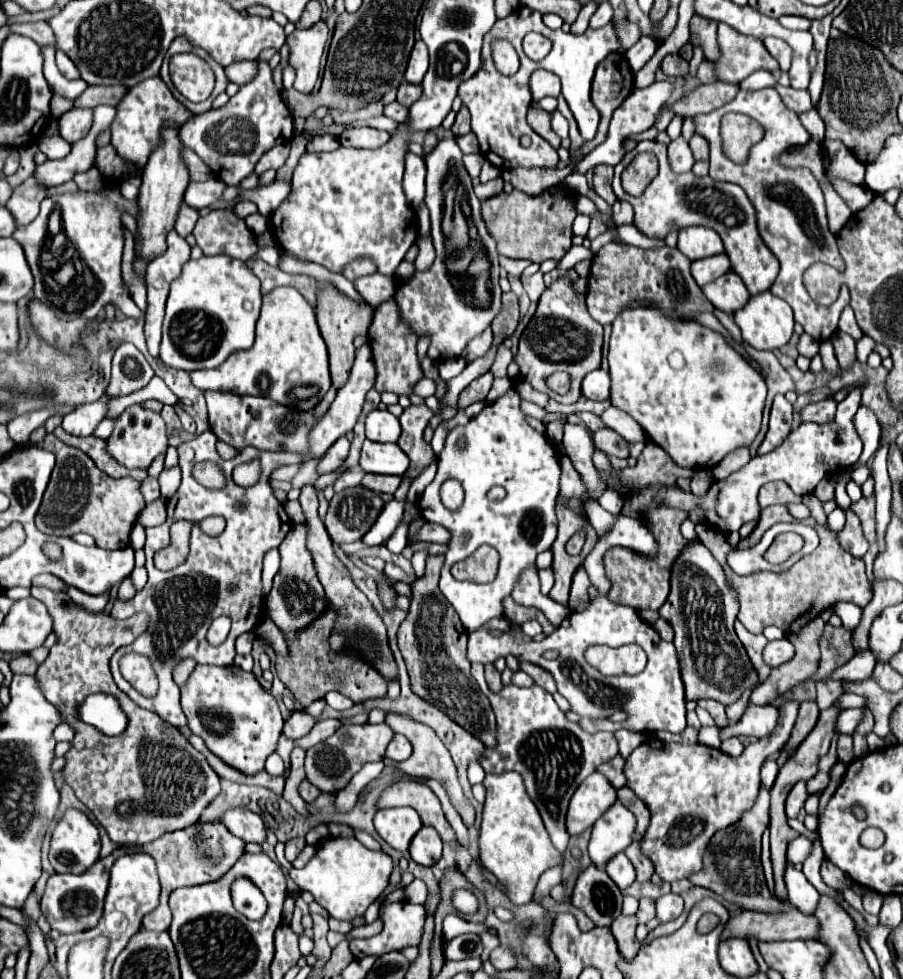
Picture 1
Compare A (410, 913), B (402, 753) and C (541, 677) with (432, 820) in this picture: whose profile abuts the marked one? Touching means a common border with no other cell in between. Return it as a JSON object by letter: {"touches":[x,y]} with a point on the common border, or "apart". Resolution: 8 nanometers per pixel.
{"A":"apart","B":"apart","C":"apart"}

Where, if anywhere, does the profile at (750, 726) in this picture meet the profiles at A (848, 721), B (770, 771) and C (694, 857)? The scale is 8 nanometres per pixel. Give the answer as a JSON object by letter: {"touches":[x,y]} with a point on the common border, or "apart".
{"A":"apart","B":"apart","C":{"touches":[772,728]}}

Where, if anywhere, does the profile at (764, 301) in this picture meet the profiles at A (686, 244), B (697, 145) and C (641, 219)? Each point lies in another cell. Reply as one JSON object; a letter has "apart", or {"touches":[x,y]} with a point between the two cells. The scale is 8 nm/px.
{"A":"apart","B":"apart","C":{"touches":[760,292]}}

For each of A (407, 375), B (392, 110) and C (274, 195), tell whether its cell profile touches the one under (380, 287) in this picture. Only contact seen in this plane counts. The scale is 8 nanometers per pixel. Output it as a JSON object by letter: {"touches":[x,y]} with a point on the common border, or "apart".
{"A":{"touches":[383,301]},"B":"apart","C":"apart"}

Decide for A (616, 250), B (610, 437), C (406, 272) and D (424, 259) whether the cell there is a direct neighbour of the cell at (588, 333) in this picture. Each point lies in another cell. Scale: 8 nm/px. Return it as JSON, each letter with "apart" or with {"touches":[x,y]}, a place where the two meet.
{"A":{"touches":[590,314]},"B":"apart","C":"apart","D":"apart"}

